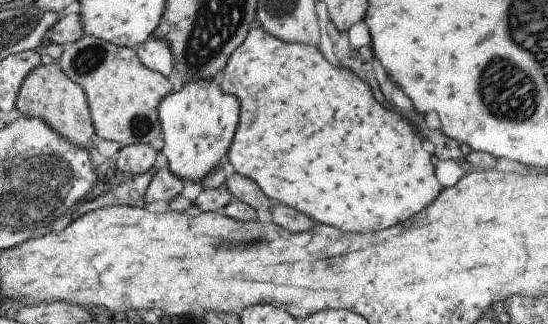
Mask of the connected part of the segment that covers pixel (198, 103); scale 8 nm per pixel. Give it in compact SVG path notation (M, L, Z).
M219 76L187 82L181 86L181 90L171 90L167 96L163 96L157 106L157 116L163 138L161 152L167 158L167 168L177 178L201 182L201 178L219 162L219 158L227 154L239 124L239 110L239 98L223 92Z

